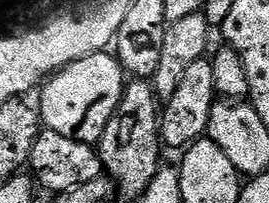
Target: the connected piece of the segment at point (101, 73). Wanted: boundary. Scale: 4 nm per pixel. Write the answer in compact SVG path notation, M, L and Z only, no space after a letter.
M104 50L83 57L61 68L40 88L41 122L48 130L63 133L63 137L96 145L101 142L103 129L107 129L107 121L115 113L126 86L127 72L116 54Z

